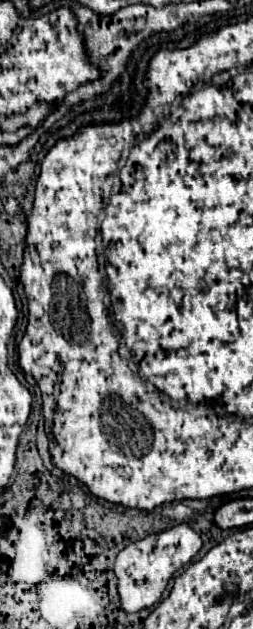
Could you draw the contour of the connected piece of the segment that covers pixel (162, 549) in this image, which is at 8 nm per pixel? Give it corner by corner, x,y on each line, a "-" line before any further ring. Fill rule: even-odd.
178,523
166,531
148,535
124,547
114,561
114,573
118,577
118,593
122,599
122,609
126,613
136,613
158,603
170,577
178,569
186,567
192,561
192,557
200,551
200,547
202,539
188,523

